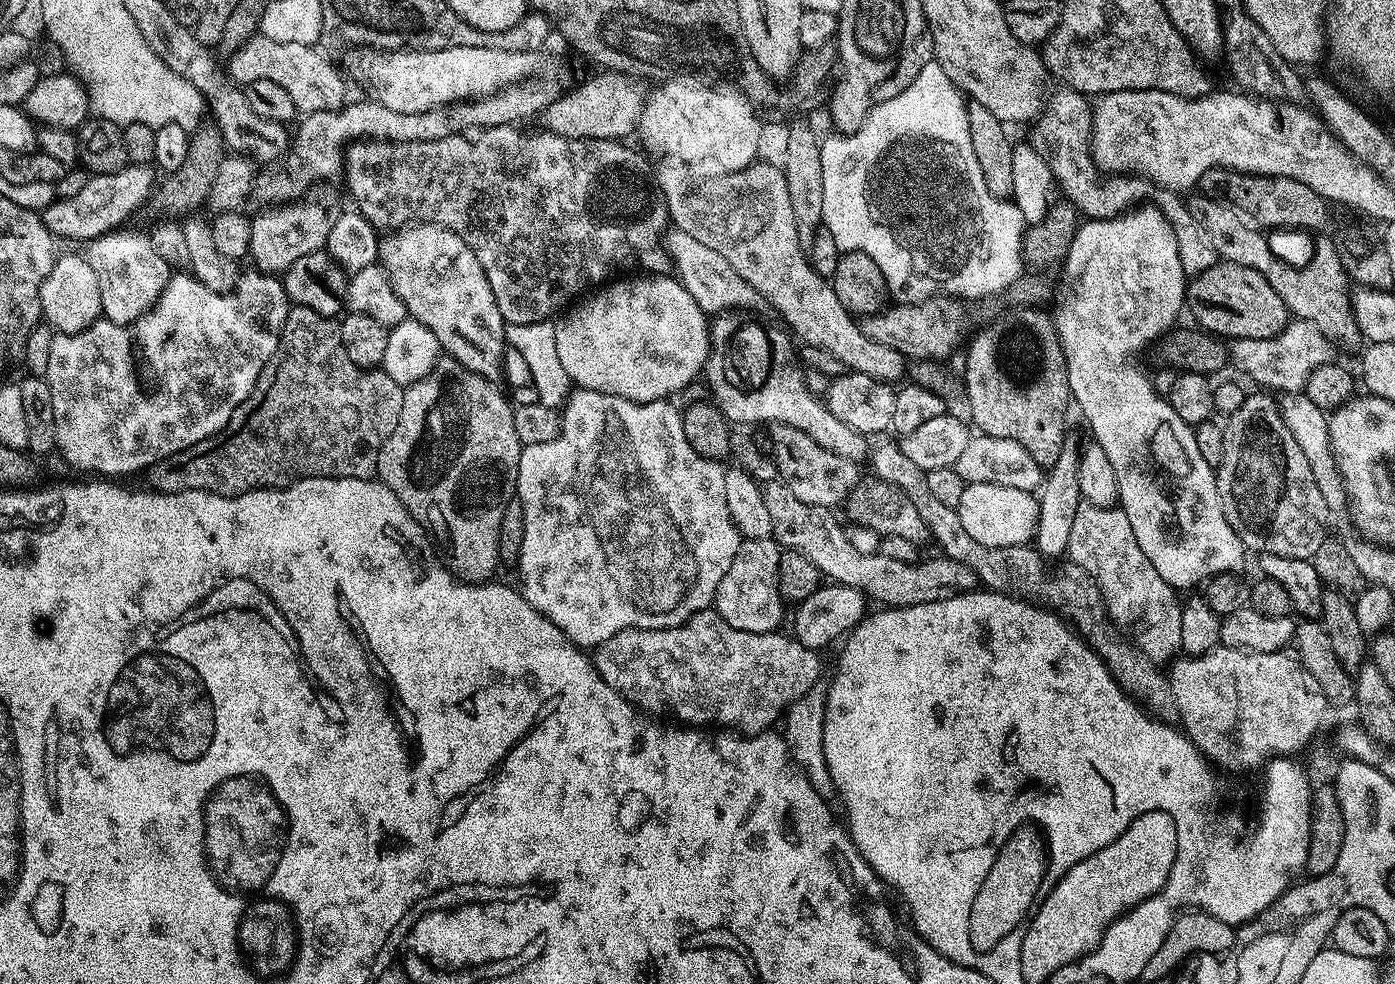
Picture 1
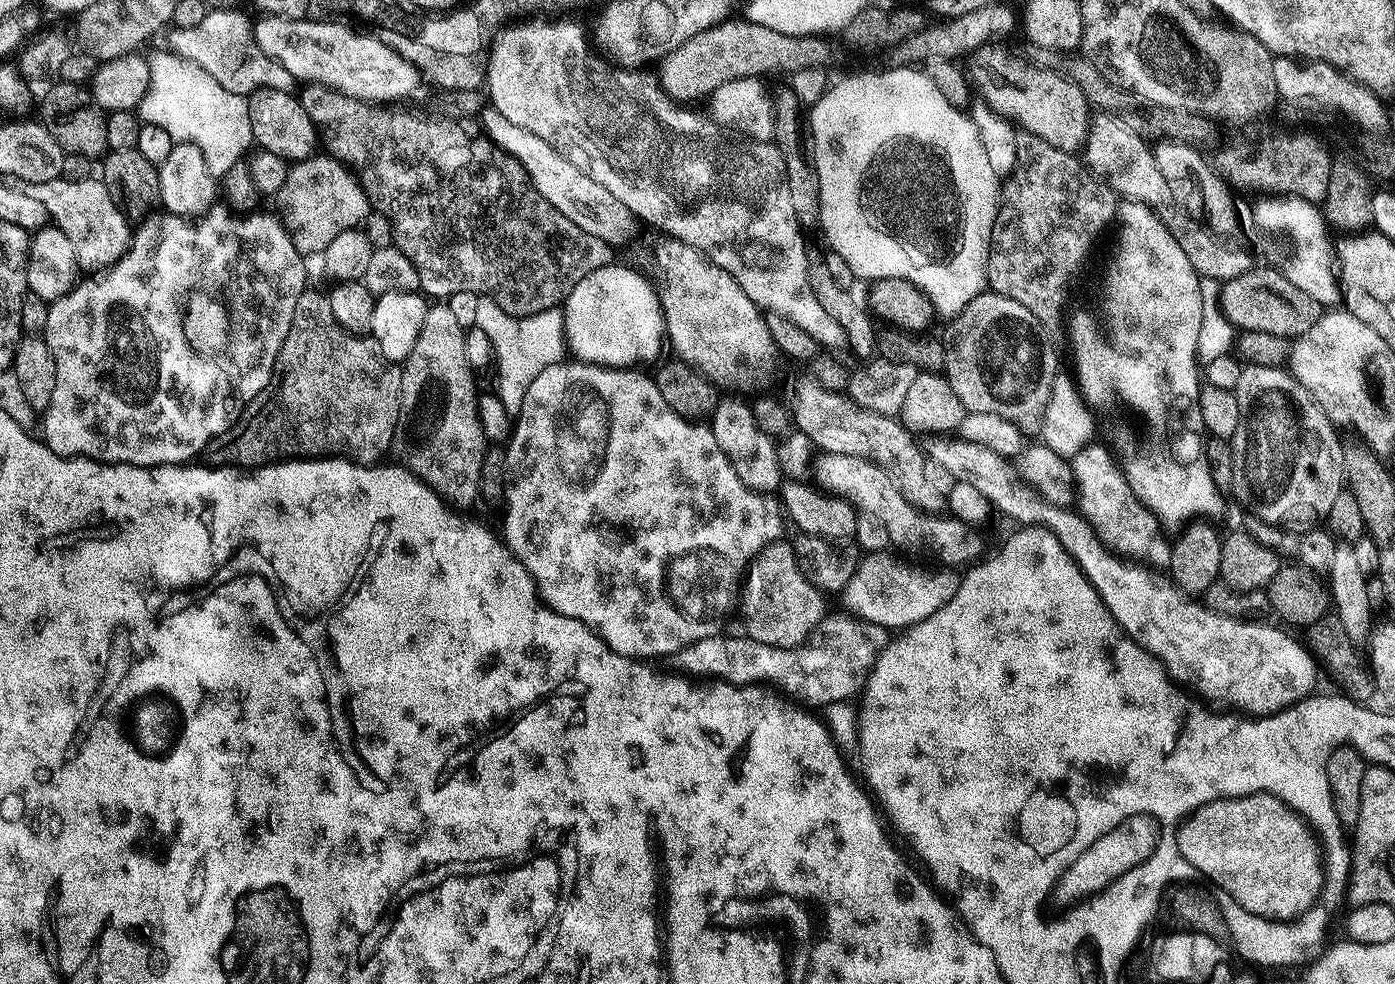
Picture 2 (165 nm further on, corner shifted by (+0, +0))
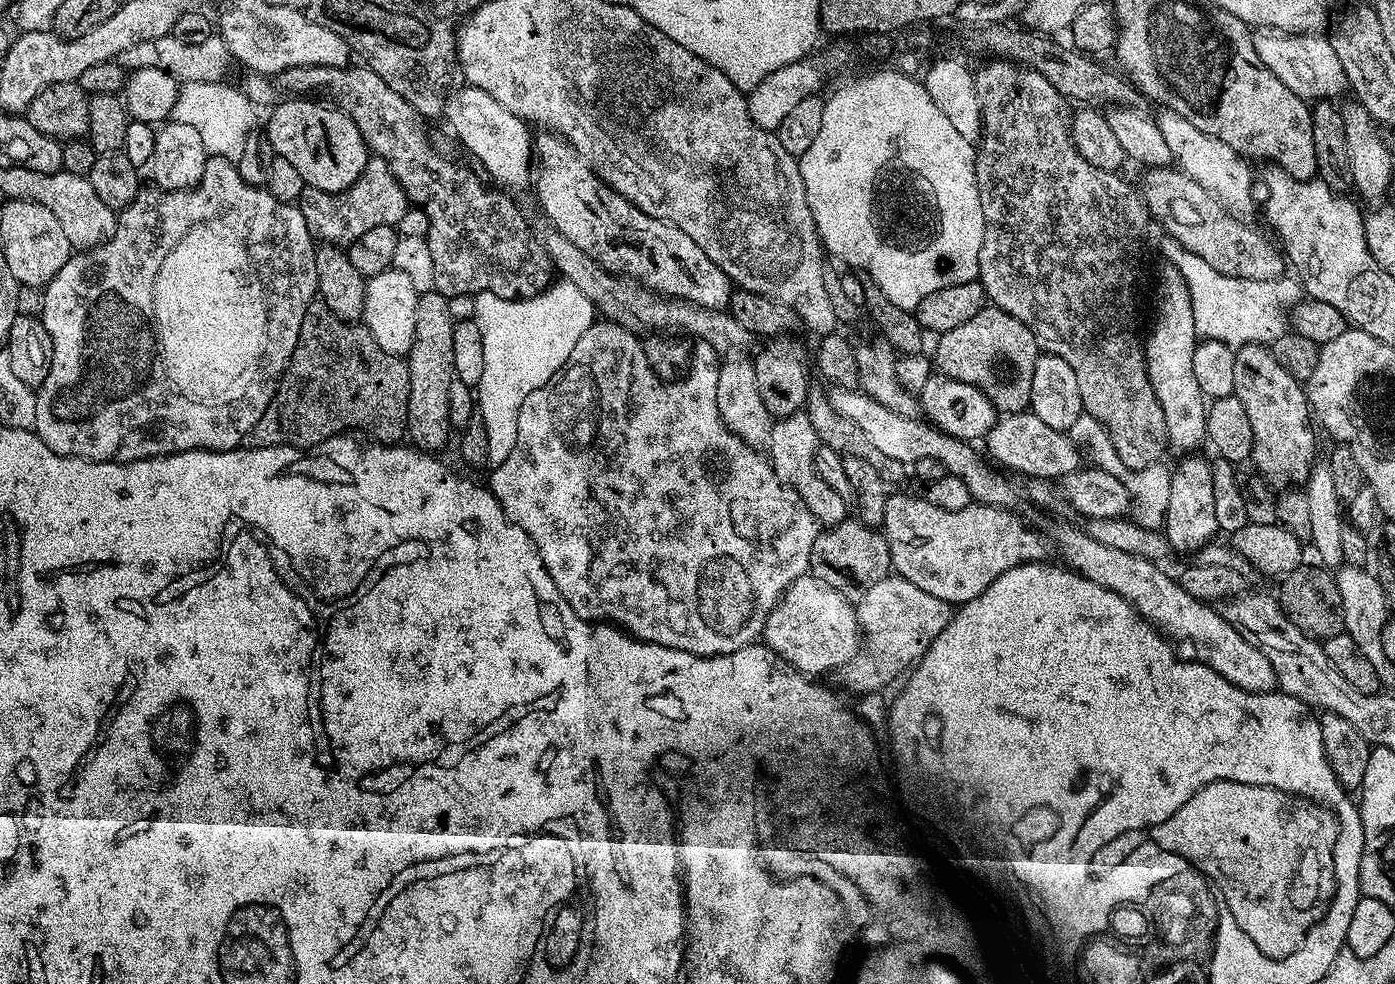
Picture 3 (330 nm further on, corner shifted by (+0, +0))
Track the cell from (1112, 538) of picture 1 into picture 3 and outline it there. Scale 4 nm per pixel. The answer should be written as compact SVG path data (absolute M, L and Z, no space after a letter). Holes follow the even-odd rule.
M1087 414L1078 417L1070 429L1070 435L1072 443L1082 449L1083 455L1087 459L1088 456L1092 459L1089 461L1095 467L1106 470L1106 474L1114 474L1114 478L1118 478L1118 482L1122 482L1126 486L1132 499L1130 505L1131 521L1142 528L1163 529L1166 505L1170 503L1170 478L1172 474L1169 465L1161 462L1146 466L1142 470L1130 470L1130 466L1126 466L1126 462L1122 462L1122 458L1118 458L1118 450L1114 450L1114 442L1110 442L1110 434L1106 434L1106 426L1102 426L1102 422L1098 422L1098 418Z

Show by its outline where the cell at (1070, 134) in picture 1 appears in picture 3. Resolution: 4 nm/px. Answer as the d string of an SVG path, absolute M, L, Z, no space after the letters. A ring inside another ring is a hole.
M1171 167L1153 168L1147 174L1142 187L1144 204L1148 208L1149 217L1156 220L1165 228L1167 235L1182 245L1190 254L1198 254L1209 266L1214 266L1218 274L1226 274L1230 278L1246 278L1254 282L1266 282L1267 280L1279 280L1286 272L1286 260L1281 251L1268 242L1256 228L1251 228L1248 224L1243 224L1241 217L1237 213L1229 212L1207 188L1198 186L1194 178L1190 178L1186 173L1173 170Z

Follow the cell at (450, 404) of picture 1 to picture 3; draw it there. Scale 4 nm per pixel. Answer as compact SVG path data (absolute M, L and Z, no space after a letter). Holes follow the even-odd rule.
M435 290L419 295L418 310L414 314L414 342L406 354L410 370L410 398L408 399L408 430L407 439L415 447L433 454L439 453L440 447L448 440L448 391L454 385L454 317L449 297Z

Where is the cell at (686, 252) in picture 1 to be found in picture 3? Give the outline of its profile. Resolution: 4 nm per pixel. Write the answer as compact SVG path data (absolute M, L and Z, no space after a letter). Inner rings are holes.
M460 86L449 96L448 102L444 106L443 115L448 116L448 124L456 131L457 138L464 143L465 150L494 179L502 183L499 185L508 186L504 184L510 184L514 188L520 188L527 180L529 183L530 173L534 168L534 136L533 133L528 133L529 125L521 120L519 116L515 116L510 110L506 110L506 106L502 106L502 102L494 102L494 98L490 98L490 94L486 94L486 90L481 88Z

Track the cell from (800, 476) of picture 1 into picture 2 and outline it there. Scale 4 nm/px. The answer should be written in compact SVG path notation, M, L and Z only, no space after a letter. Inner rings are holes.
M820 452L814 460L814 476L816 472L815 483L819 485L823 491L830 496L840 496L843 500L848 500L861 513L864 512L868 516L873 516L875 523L888 531L890 534L891 547L899 550L904 554L911 554L916 558L924 558L920 556L937 556L939 563L944 566L960 566L956 564L971 565L977 559L975 557L980 552L980 536L975 527L971 524L964 524L955 518L944 519L938 514L929 514L916 509L910 502L906 502L906 498L902 494L902 490L898 490L898 486L890 478L890 474L886 474L886 470L882 470L874 462L870 462L866 458L858 458L850 454L834 454L833 452Z

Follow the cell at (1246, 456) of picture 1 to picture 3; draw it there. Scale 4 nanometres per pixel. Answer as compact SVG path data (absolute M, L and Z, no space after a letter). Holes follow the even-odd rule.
M1244 344L1241 348L1235 349L1235 354L1234 394L1238 402L1242 402L1246 415L1250 417L1250 430L1253 431L1251 467L1259 472L1260 479L1265 484L1277 489L1284 490L1289 486L1303 485L1317 460L1316 436L1312 433L1314 420L1310 415L1310 405L1301 381L1295 380L1282 366L1278 366L1278 358L1274 358L1271 347L1263 344Z

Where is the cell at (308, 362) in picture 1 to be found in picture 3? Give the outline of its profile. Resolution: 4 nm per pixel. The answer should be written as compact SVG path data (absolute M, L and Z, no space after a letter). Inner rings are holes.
M317 298L309 304L302 318L302 330L298 334L294 354L280 376L280 385L270 406L266 406L262 418L258 418L251 430L250 444L254 448L285 444L291 448L311 450L332 436L347 433L349 429L367 434L379 443L394 444L403 441L408 430L409 398L407 359L382 350L363 323L340 320L324 305L323 300Z

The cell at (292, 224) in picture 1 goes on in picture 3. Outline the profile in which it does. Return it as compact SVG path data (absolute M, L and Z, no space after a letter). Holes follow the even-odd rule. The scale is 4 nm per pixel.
M373 155L364 168L364 173L344 192L327 192L317 188L305 187L298 207L306 226L317 241L347 246L362 234L374 230L374 226L396 226L410 209L408 196L402 190L398 178L390 170L387 160Z

